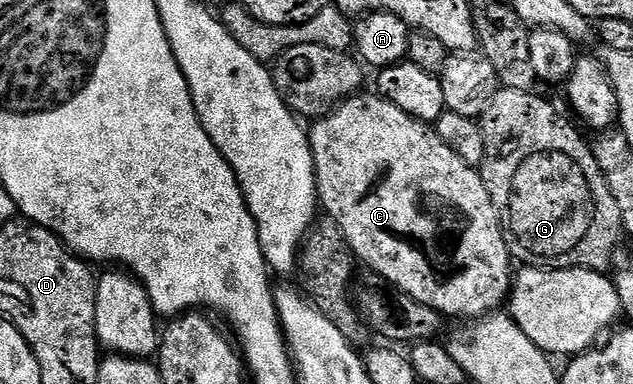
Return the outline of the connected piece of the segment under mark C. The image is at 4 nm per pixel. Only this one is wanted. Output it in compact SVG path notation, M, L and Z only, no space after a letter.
M359 92L354 95L352 98L346 99L342 102L335 110L331 110L325 118L317 119L313 123L314 127L309 127L308 137L310 140L310 147L312 148L312 160L314 161L314 175L316 176L316 184L318 185L318 201L320 203L321 209L330 217L330 219L335 222L340 228L342 235L348 240L350 245L350 250L354 254L355 259L359 263L362 262L370 270L375 270L380 277L383 278L386 282L391 282L399 291L399 295L411 298L414 302L419 302L420 304L428 304L428 308L432 308L438 314L445 316L447 319L450 318L462 318L458 320L466 320L471 316L485 316L491 312L497 311L498 306L507 301L510 297L510 291L512 289L512 269L510 270L510 262L512 263L512 251L508 245L507 235L504 233L504 218L500 213L499 207L498 210L494 207L494 198L495 195L486 187L486 180L482 177L481 173L475 167L464 164L464 160L460 160L460 156L456 156L456 152L452 152L452 148L448 148L448 144L444 144L444 140L440 140L437 129L431 128L425 122L417 122L412 116L408 116L408 112L400 112L400 108L396 108L396 104L392 104L388 100L378 97L377 93L370 92Z

